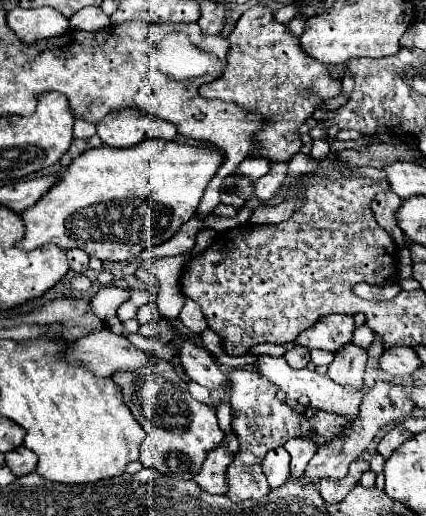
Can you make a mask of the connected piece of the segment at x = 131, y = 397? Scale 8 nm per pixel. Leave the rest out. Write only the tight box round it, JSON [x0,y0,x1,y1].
[113,359,225,479]

